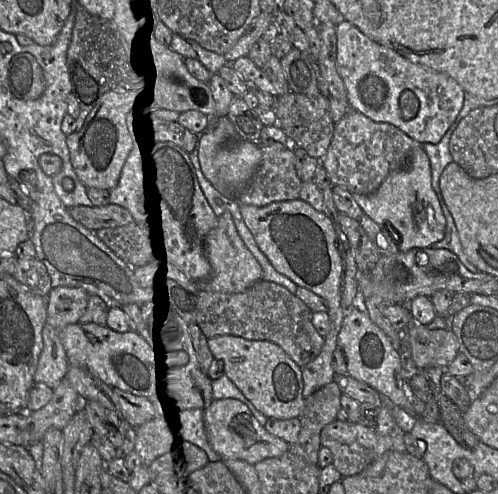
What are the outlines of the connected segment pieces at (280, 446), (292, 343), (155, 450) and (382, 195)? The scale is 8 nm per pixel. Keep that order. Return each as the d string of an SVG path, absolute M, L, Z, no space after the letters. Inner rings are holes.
M214 399L204 411L204 415L208 423L210 443L224 461L243 460L255 465L262 460L279 457L289 451L290 444L270 434L249 408L237 399Z
M268 281L236 294L199 291L197 325L208 339L236 336L274 343L301 368L312 362L324 345L324 337L316 331L313 312L306 304L285 287Z
M154 415L150 420L134 428L136 428L134 451L147 467L161 452L171 448L181 439L175 424L160 415Z
M417 147L412 152L409 165L391 172L375 192L369 195L353 193L352 196L365 215L389 229L400 251L427 248L444 238L446 227L446 218L431 179L428 155L422 147Z

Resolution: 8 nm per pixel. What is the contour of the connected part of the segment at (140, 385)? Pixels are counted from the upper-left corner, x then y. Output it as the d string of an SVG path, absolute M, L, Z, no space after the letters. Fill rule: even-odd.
M94 323L70 324L59 333L69 366L81 368L112 388L148 398L156 397L163 361L135 331L118 333Z

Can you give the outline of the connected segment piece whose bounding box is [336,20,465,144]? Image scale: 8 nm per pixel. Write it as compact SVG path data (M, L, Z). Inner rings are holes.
M344 20L336 26L337 71L347 89L350 108L375 122L398 127L419 143L437 144L454 123L465 91L452 77L416 64L363 34Z

